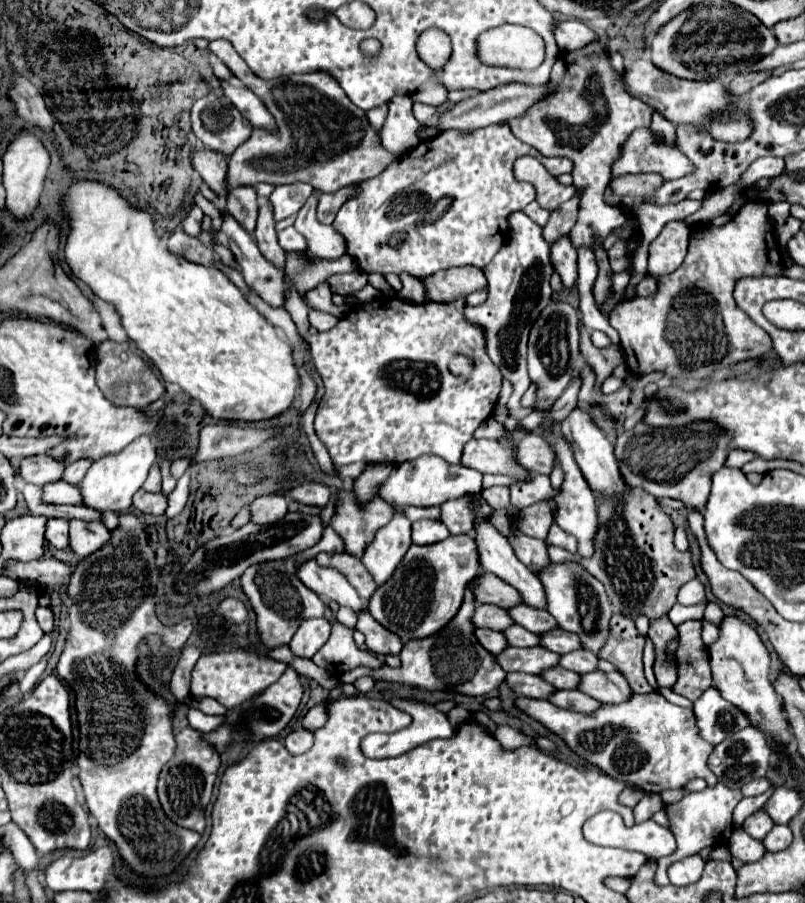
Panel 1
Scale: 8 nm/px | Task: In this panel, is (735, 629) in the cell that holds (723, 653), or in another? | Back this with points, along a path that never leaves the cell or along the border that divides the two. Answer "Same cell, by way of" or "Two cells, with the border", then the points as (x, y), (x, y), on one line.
Same cell, by way of (728, 643)

